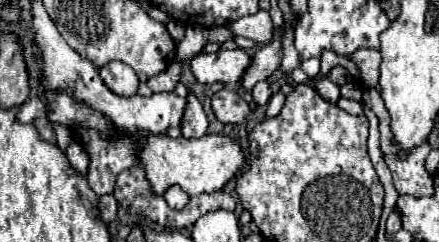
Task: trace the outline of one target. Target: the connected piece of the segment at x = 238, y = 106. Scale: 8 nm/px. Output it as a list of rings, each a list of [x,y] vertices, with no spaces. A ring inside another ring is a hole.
[[[221,89],[221,91],[217,91],[213,95],[211,107],[213,107],[215,117],[221,123],[231,123],[231,125],[241,123],[247,117],[247,113],[249,113],[247,101],[239,93],[235,93],[233,89]]]

